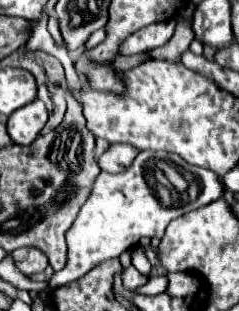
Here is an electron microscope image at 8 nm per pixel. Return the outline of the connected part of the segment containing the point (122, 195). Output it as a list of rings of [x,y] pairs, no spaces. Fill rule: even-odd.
[[[151,150],[139,152],[127,170],[119,174],[101,172],[97,176],[89,200],[83,204],[77,220],[67,232],[67,244],[69,244],[67,266],[53,274],[49,286],[55,290],[67,282],[79,280],[91,268],[95,268],[95,264],[119,258],[125,250],[135,248],[141,238],[163,238],[165,228],[171,220],[185,216],[187,212],[197,210],[201,206],[207,206],[219,200],[221,196],[223,196],[223,184],[219,184],[219,178],[213,172],[195,168],[187,164],[181,156],[169,152],[151,152]],[[161,164],[175,166],[185,178],[187,174],[193,174],[193,180],[199,186],[199,196],[191,202],[187,192],[177,192],[167,180],[165,172],[161,170]]]

